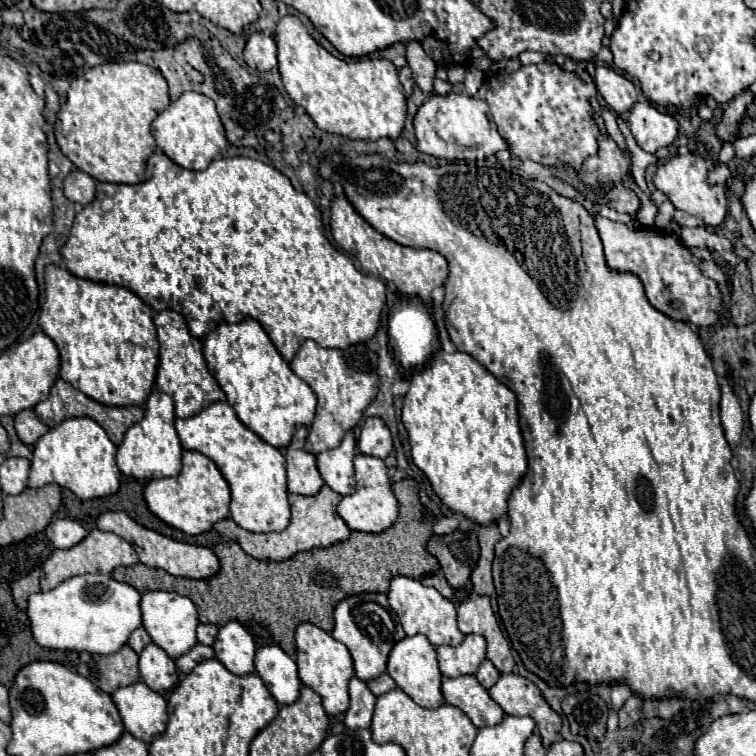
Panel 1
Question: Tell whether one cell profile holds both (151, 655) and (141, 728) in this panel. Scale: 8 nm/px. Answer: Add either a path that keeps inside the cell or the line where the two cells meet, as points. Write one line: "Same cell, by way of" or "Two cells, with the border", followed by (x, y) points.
Two cells, with the border (140, 680), (143, 680), (143, 683), (145, 683), (145, 685), (147, 685), (147, 687), (150, 687), (153, 691), (165, 695)

